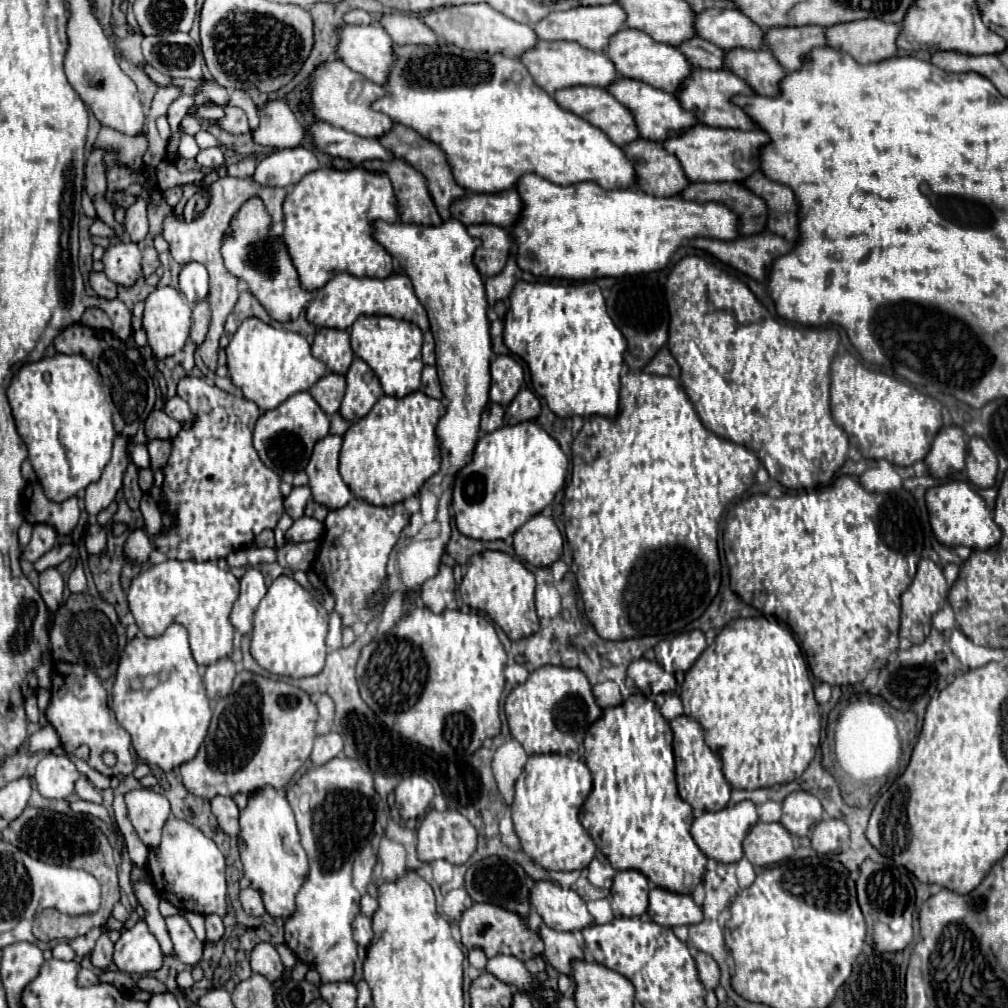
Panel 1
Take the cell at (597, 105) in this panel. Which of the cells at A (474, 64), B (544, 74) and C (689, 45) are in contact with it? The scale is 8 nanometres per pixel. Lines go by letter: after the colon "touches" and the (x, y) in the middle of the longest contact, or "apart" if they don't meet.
A: touches (586, 120)
B: touches (580, 84)
C: apart

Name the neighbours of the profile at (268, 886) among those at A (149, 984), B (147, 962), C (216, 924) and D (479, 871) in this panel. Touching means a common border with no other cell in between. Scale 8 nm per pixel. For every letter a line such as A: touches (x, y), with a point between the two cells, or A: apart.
A: apart
B: apart
C: apart
D: apart

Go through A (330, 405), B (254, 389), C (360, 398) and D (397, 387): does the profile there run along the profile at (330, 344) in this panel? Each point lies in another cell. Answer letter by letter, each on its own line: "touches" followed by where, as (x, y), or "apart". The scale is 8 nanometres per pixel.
A: touches (335, 372)
B: touches (317, 357)
C: touches (349, 366)
D: touches (350, 343)

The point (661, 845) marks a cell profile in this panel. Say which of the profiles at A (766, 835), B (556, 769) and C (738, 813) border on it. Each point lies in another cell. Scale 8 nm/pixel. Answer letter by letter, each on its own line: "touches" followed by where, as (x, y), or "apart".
A: apart
B: touches (583, 804)
C: touches (695, 841)

